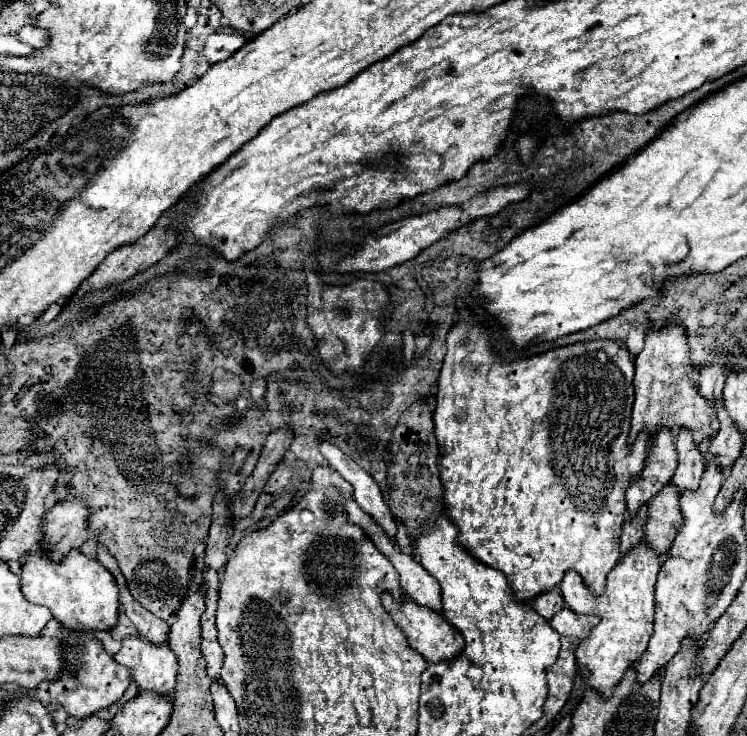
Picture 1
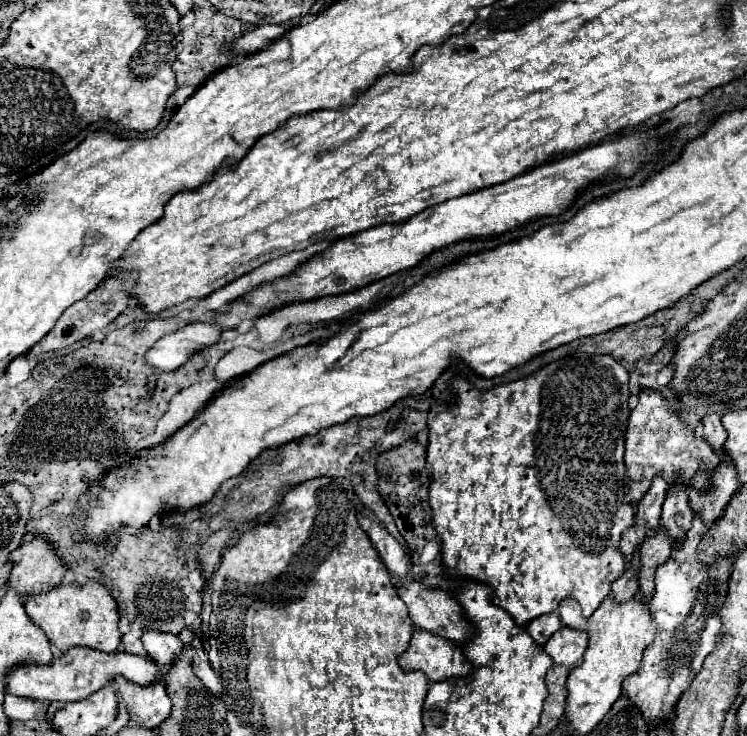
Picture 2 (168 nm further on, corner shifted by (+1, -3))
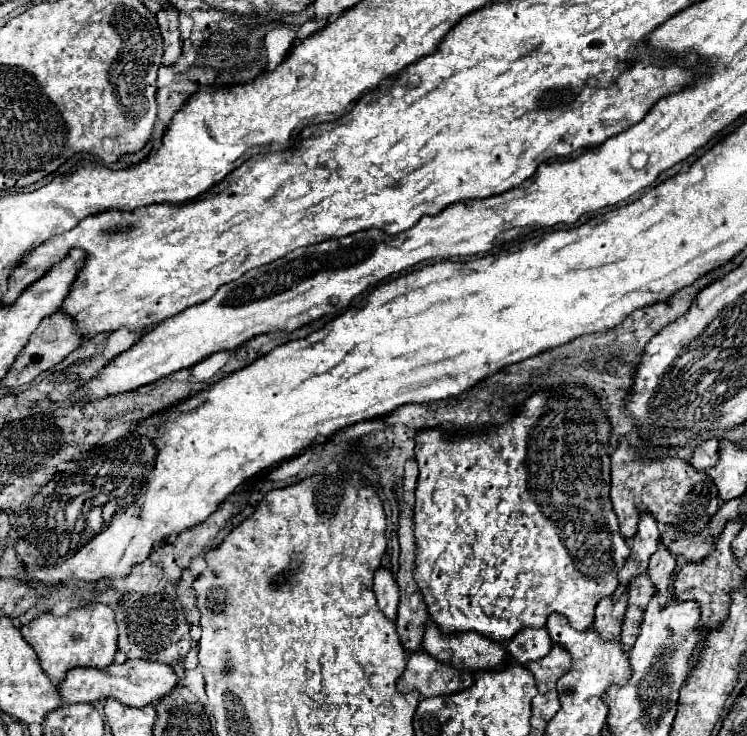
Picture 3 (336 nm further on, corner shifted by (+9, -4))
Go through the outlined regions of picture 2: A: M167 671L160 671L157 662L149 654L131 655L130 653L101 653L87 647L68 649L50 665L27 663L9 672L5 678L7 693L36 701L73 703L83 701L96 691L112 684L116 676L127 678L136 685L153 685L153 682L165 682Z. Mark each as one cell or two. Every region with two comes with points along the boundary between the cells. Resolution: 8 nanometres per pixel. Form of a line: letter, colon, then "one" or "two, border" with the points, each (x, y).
A: one

